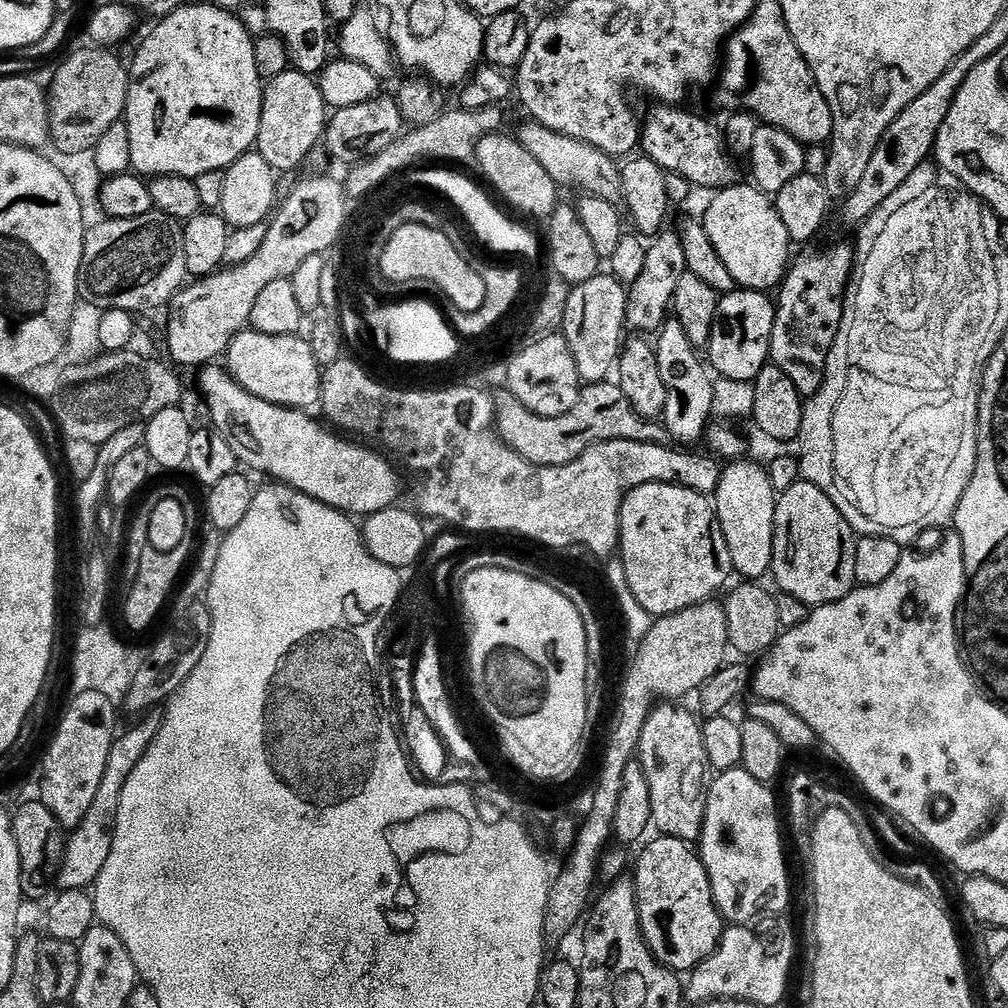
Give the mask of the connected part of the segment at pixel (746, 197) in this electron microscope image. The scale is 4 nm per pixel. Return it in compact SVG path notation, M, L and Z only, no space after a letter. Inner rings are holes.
M748 182L721 188L704 212L702 229L726 271L744 290L775 289L790 267L790 239L770 196Z

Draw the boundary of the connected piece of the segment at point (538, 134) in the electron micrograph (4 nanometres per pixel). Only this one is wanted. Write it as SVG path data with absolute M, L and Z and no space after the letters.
M527 123L516 132L516 139L533 158L536 158L553 182L561 187L564 185L580 188L583 193L603 200L614 202L619 199L619 171L610 156L589 144L577 144L576 140L538 123Z

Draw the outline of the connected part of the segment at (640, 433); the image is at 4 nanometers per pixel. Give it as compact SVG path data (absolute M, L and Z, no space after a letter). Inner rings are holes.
M601 382L581 387L580 396L574 402L574 406L570 406L570 410L566 410L566 414L558 414L558 418L542 418L538 414L526 410L526 406L522 406L522 402L518 402L513 396L501 394L499 397L497 395L494 400L494 427L501 443L505 444L514 454L518 454L524 460L543 468L568 464L574 458L581 456L590 446L602 442L621 440L622 442L664 444L666 440L663 423L653 422L645 419L644 416L639 416L630 406L630 402L626 402L620 388L617 388L612 382Z

